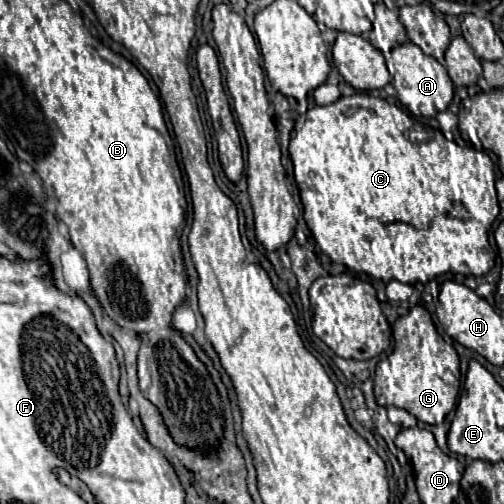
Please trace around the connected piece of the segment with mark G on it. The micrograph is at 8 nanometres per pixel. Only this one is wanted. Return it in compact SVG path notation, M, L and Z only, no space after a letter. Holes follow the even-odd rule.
M414 306L406 316L400 316L394 322L392 332L394 350L387 360L380 361L375 369L376 402L380 406L404 408L420 422L440 424L446 414L455 407L462 383L460 359L456 350L451 344L444 342L444 338L440 338L432 316L422 306ZM446 374L452 374L454 380L446 380Z

